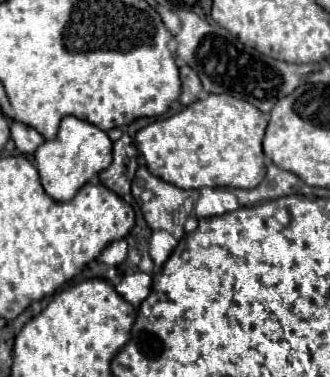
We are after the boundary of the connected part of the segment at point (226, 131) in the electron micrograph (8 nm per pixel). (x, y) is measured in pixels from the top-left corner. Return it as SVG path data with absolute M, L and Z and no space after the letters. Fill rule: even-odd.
M226 93L208 95L208 99L192 103L180 113L140 129L134 137L134 145L146 159L150 173L180 189L252 189L260 185L266 175L262 153L266 125L268 121L264 113L248 101L240 101Z

